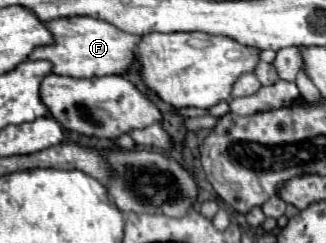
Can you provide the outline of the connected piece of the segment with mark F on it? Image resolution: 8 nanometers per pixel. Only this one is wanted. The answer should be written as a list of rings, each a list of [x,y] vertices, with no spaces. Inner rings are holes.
[[[76,16],[76,18],[52,20],[48,22],[48,28],[52,30],[52,34],[56,34],[56,42],[52,46],[36,48],[30,60],[52,62],[54,74],[62,74],[70,78],[126,74],[136,62],[136,50],[140,44],[140,36],[128,34],[110,22],[90,18],[90,16]]]

